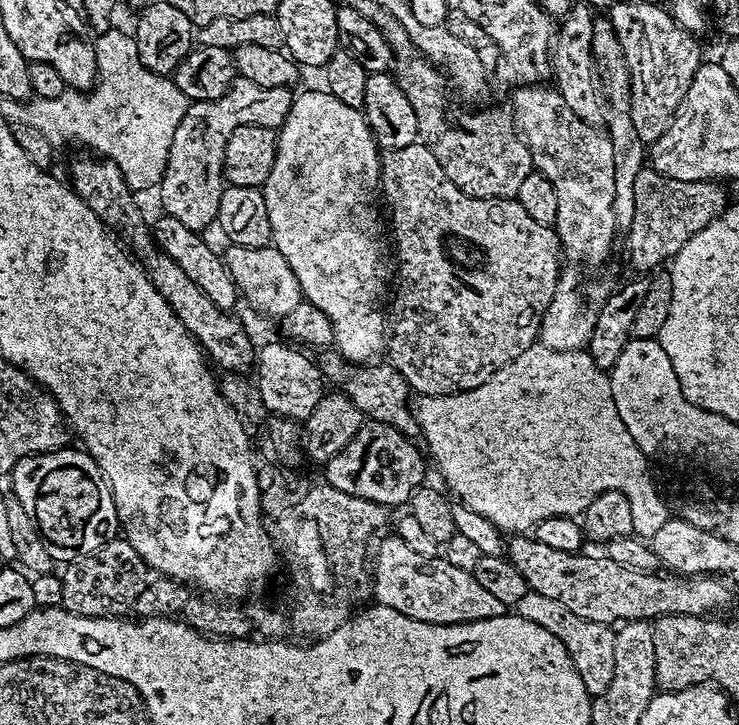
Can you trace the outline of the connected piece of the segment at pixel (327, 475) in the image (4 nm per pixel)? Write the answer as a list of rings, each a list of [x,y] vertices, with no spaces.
[[[365,422],[346,447],[323,465],[323,479],[334,490],[342,490],[342,494],[354,494],[354,498],[383,504],[389,510],[395,509],[395,504],[407,505],[412,493],[421,487],[420,479],[424,476],[424,460],[412,443],[388,424]]]

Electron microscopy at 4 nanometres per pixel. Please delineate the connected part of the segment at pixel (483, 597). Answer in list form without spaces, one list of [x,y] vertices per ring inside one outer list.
[[[388,535],[377,546],[376,565],[370,568],[371,595],[376,604],[431,624],[461,624],[505,615],[505,604],[493,598],[471,572],[450,566],[439,555],[424,556],[428,554],[402,542],[400,536]]]

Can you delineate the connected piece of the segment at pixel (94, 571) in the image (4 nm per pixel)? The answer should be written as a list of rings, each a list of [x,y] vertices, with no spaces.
[[[121,543],[121,548],[105,546],[87,554],[77,555],[63,565],[64,577],[60,580],[59,603],[68,612],[86,618],[120,618],[131,609],[142,587],[142,562],[134,549]]]

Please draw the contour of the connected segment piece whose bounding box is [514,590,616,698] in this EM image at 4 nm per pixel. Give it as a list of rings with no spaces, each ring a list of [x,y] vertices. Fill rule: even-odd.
[[[529,590],[514,605],[515,615],[526,618],[526,622],[534,622],[542,626],[542,630],[550,630],[562,646],[570,654],[574,662],[574,670],[578,670],[578,678],[582,678],[582,686],[586,686],[589,697],[595,698],[610,686],[610,678],[614,678],[614,638],[615,631],[602,622],[586,622],[586,618],[578,618],[578,614],[570,614],[566,606],[554,602],[554,598],[546,598],[546,594],[538,594]]]

